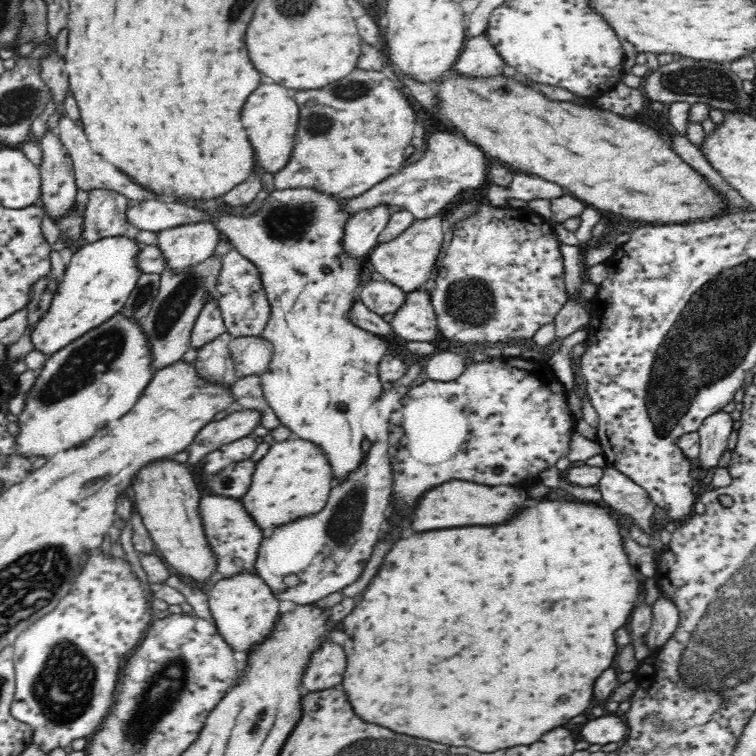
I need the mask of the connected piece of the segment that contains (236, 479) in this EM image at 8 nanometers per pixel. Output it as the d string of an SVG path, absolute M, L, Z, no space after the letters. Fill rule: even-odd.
M243 460L228 465L224 472L218 473L210 477L206 484L212 490L214 495L228 498L242 498L246 494L246 490L250 488L252 476L254 476L256 464L252 460Z

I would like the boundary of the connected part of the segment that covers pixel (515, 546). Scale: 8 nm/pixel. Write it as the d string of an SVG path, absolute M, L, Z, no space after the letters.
M546 500L536 506L528 506L520 516L504 526L470 526L418 532L410 538L393 542L391 548L382 566L379 566L380 572L366 586L362 600L338 626L346 635L343 649L348 654L348 668L342 686L354 712L364 722L448 746L468 746L478 752L496 752L510 746L534 744L542 738L542 734L556 726L566 726L570 718L588 708L594 696L592 688L596 678L612 666L620 649L614 642L614 632L628 622L628 616L632 614L640 596L639 578L628 563L628 555L622 547L620 524L614 519L614 512L610 514L610 508L600 507L596 503Z

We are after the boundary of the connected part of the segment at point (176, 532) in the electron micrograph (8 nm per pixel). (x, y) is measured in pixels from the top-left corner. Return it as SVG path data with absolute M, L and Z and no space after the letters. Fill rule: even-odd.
M172 457L154 458L144 464L130 482L134 490L134 507L143 518L160 558L178 574L198 582L215 577L216 557L210 549L200 516L200 490L190 467Z

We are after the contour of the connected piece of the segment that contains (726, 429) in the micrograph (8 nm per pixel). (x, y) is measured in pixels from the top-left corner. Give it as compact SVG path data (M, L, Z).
M718 410L704 419L697 430L700 435L700 454L695 462L702 469L717 468L722 452L727 448L728 436L732 432L734 419L731 412Z

